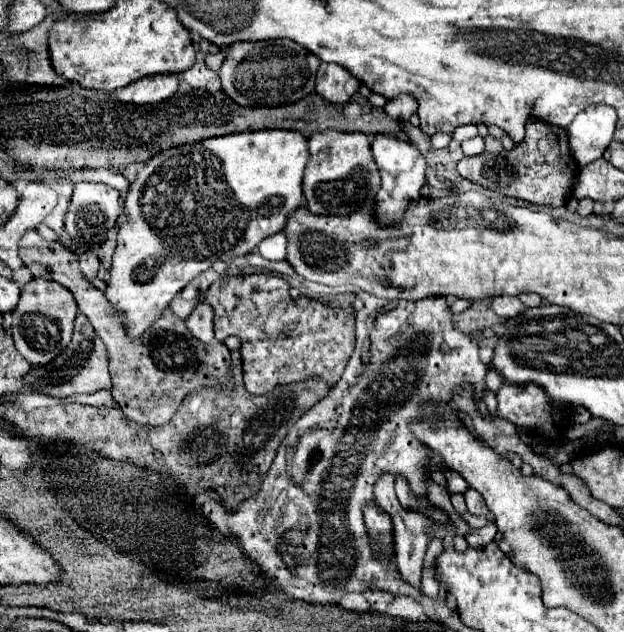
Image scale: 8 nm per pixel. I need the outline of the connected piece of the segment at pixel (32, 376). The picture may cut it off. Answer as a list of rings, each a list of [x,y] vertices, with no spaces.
[[[78,312],[70,346],[66,346],[66,350],[58,358],[48,362],[46,366],[38,366],[38,368],[34,366],[28,374],[24,374],[22,380],[26,386],[30,386],[46,396],[52,396],[52,398],[68,398],[74,394],[92,394],[102,388],[110,388],[108,352],[106,352],[104,342],[100,340],[100,336],[96,336],[86,314]]]

